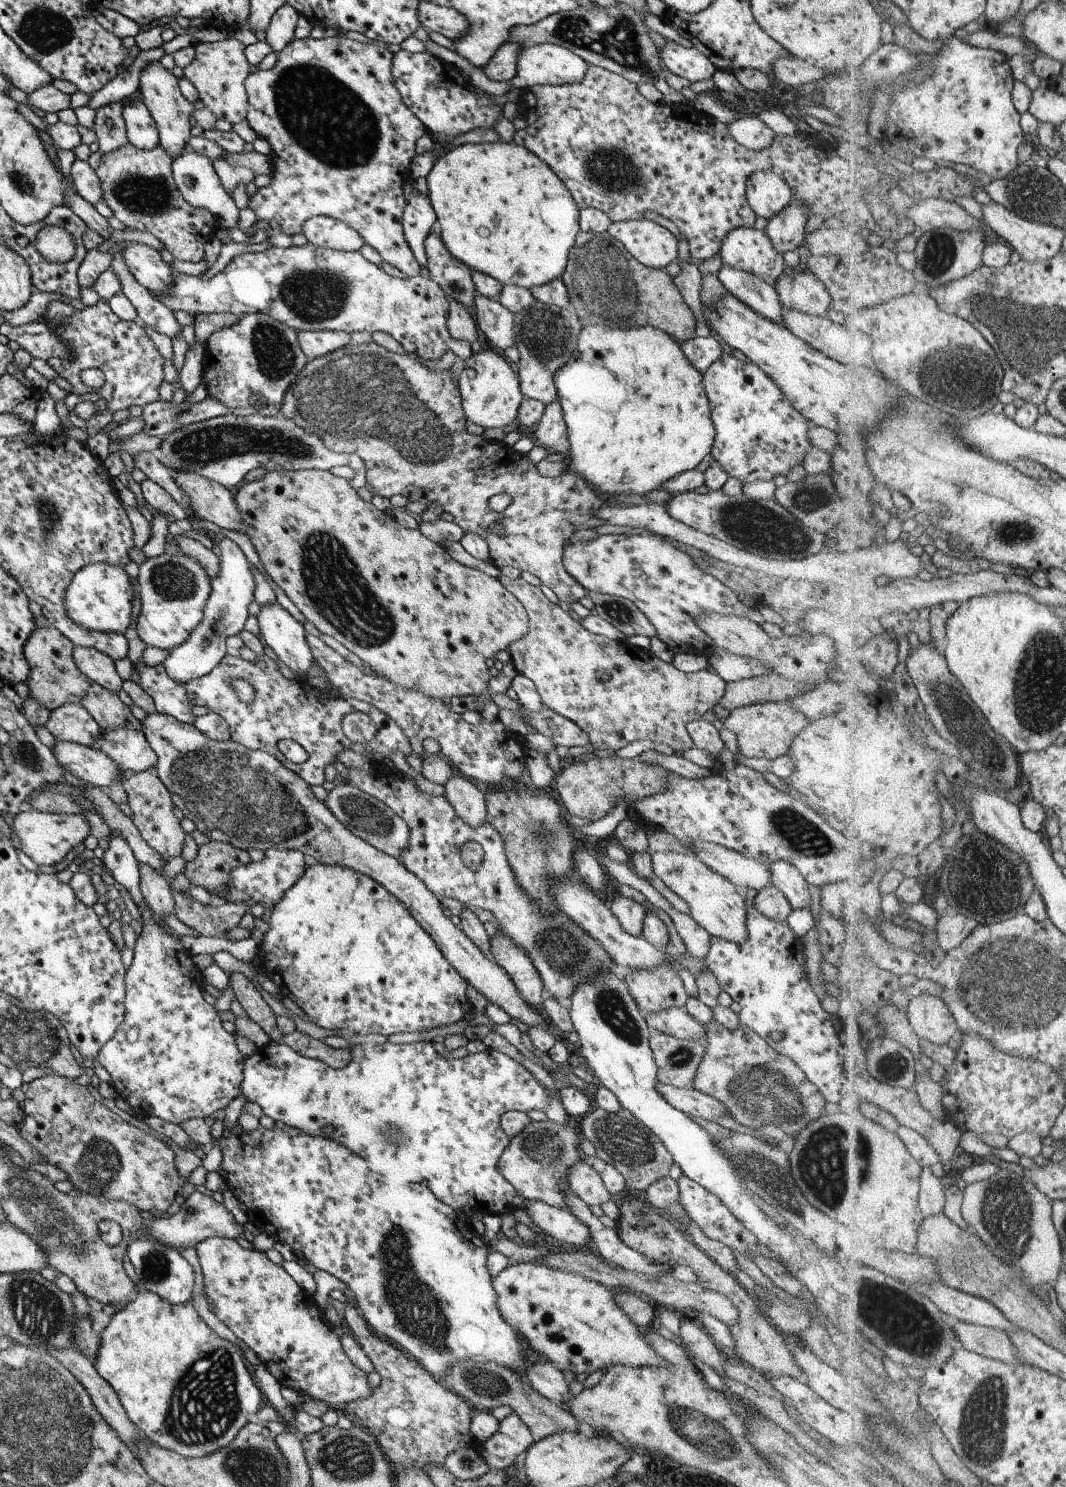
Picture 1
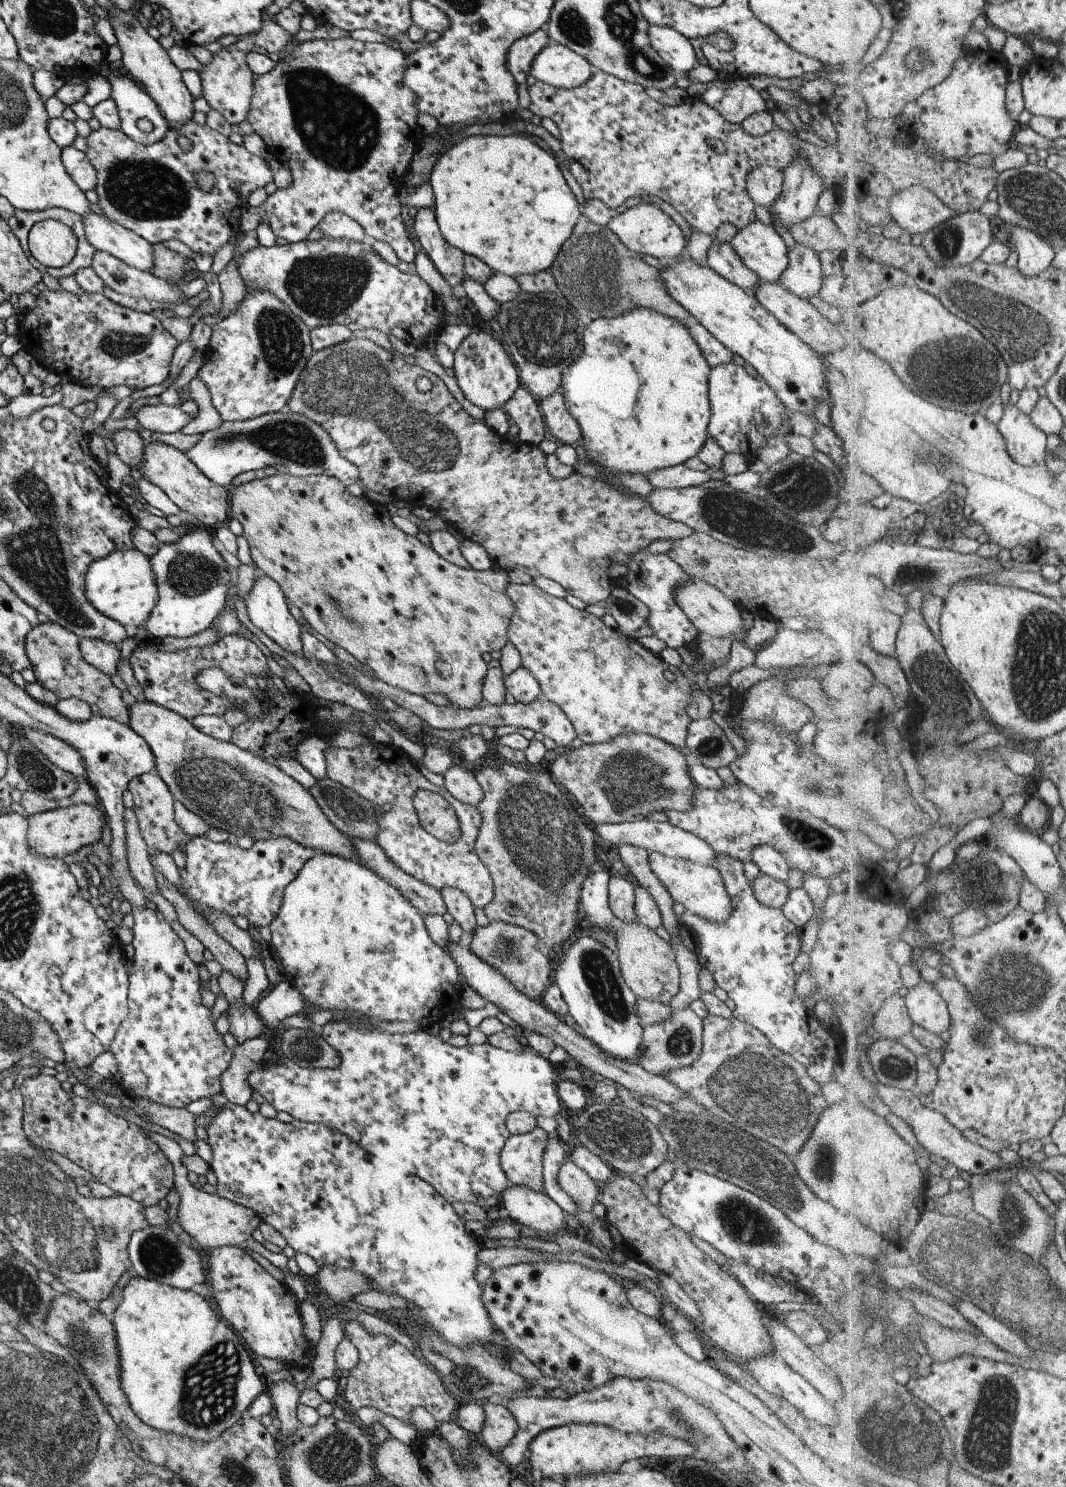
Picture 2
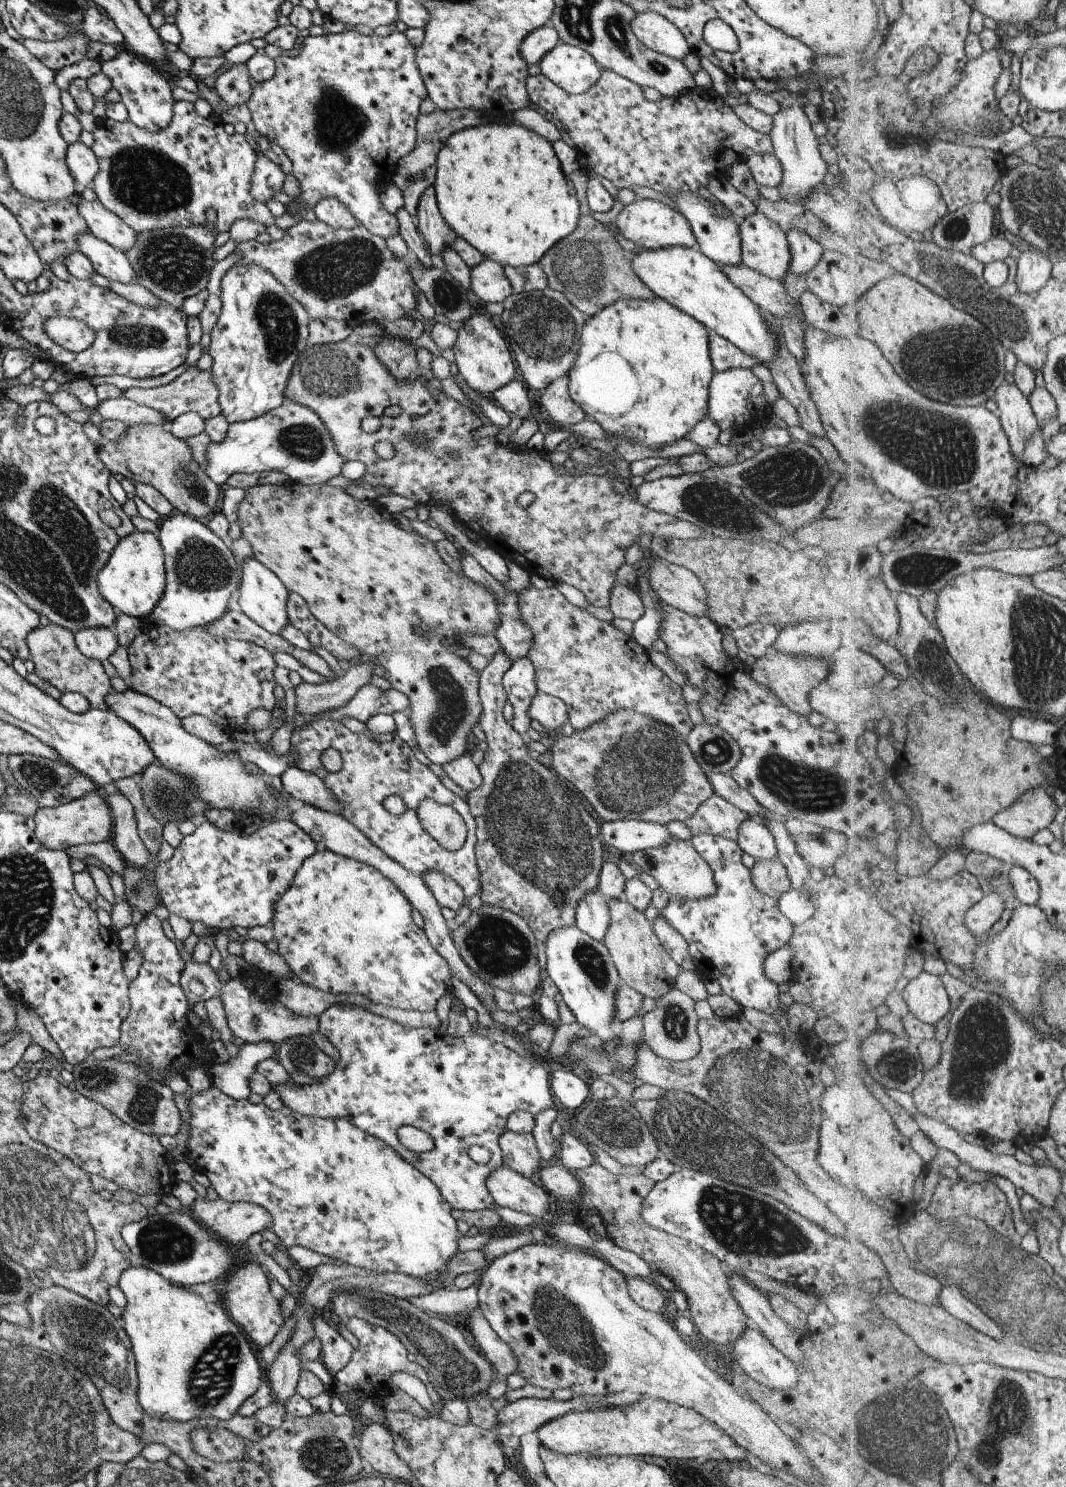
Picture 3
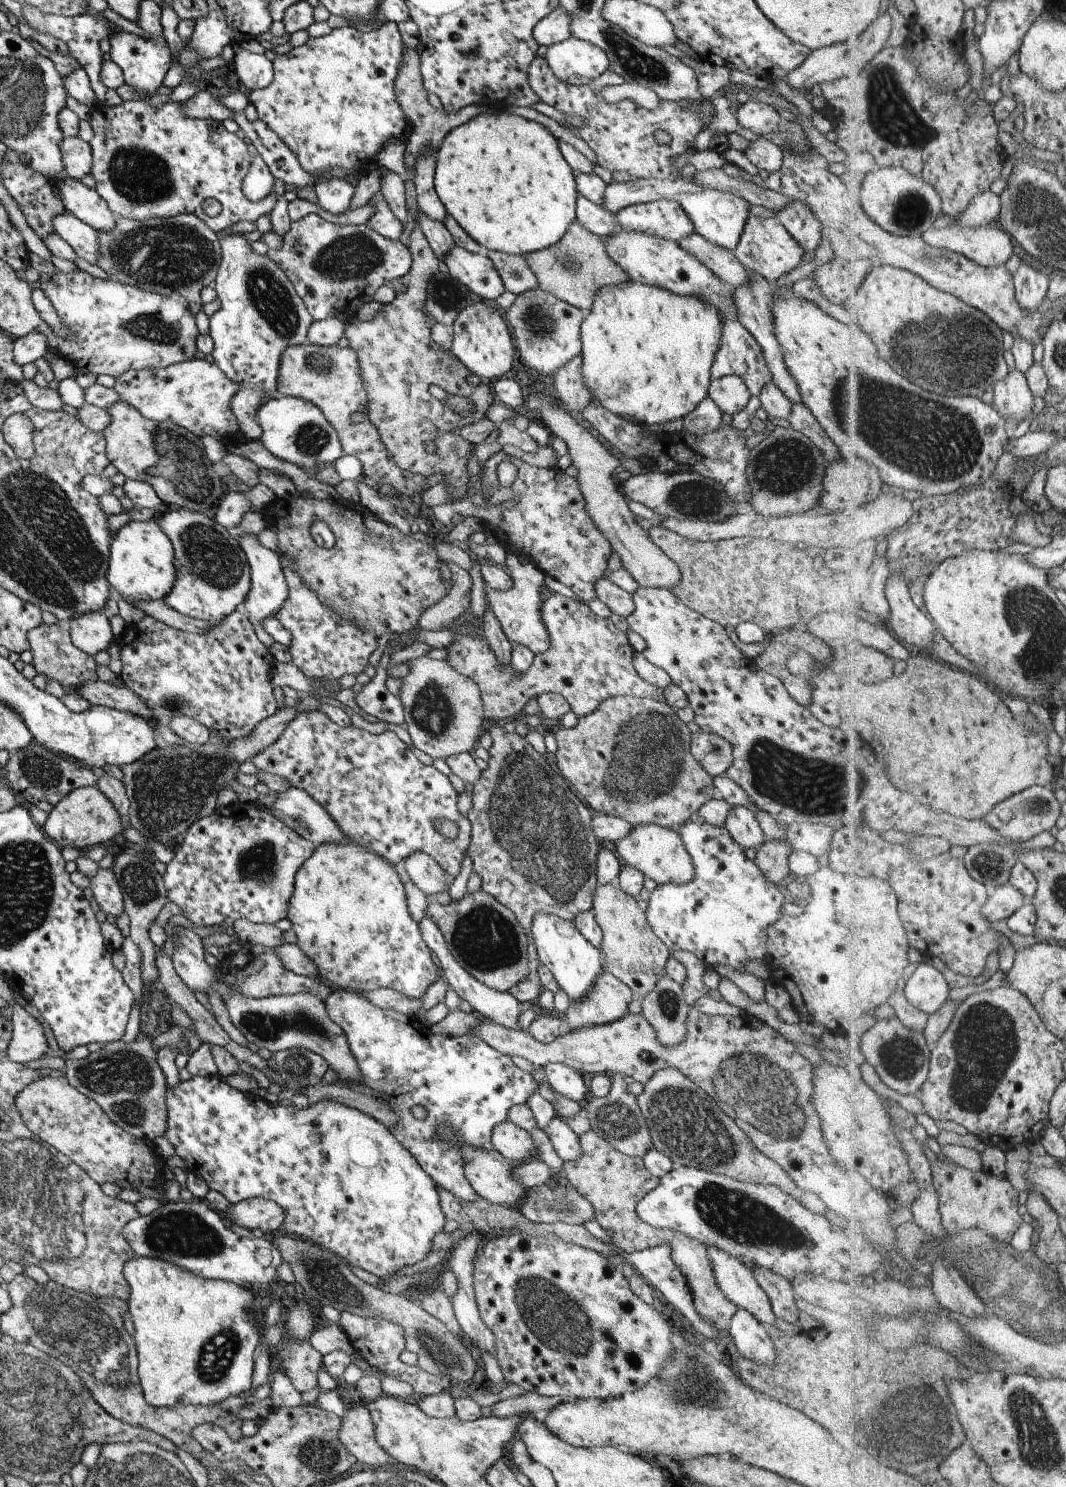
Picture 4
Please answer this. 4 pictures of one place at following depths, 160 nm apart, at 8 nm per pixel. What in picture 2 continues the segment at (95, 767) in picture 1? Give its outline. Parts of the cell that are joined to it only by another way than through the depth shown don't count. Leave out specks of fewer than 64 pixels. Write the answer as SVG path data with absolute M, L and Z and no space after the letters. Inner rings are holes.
M23 728L22 736L57 768L71 773L74 777L86 776L86 768L80 754L66 742L32 728Z

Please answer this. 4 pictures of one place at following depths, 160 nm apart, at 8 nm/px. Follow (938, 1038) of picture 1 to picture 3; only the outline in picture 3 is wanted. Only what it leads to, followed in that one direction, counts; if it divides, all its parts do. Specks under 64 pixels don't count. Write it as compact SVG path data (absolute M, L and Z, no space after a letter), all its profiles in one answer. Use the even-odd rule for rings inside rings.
M921 971L914 979L903 982L903 998L911 1013L922 1022L934 1025L951 1010L951 1000L939 975Z

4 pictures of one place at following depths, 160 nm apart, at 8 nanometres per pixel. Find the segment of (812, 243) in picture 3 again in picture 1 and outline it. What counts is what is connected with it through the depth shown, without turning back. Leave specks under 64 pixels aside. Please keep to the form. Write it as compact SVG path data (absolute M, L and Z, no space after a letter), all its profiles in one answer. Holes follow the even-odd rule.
M794 269L775 280L775 292L783 307L813 316L827 315L830 296L809 269Z

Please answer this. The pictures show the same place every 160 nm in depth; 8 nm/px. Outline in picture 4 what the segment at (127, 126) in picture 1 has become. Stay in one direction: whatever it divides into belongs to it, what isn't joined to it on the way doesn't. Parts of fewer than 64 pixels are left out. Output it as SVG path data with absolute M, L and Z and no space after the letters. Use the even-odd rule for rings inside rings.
M115 28L109 36L109 59L121 70L123 82L144 96L157 94L157 89L163 84L167 68L171 66L171 54L162 36L137 36L131 32Z

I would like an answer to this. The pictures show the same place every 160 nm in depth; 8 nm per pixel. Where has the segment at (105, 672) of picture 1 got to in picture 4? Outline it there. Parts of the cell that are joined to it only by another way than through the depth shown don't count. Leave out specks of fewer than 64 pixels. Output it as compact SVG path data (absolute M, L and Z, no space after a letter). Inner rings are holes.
M101 612L71 618L65 627L73 646L87 655L106 652L109 644L115 640L108 619Z

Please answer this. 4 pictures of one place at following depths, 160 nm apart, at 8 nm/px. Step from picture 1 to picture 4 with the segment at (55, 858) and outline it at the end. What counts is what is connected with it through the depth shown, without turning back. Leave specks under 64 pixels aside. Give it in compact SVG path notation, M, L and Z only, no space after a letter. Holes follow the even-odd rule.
M85 786L61 798L51 812L47 813L41 830L47 839L56 842L57 847L75 848L83 852L94 846L103 846L104 842L120 834L121 822L113 804L97 790L96 786Z

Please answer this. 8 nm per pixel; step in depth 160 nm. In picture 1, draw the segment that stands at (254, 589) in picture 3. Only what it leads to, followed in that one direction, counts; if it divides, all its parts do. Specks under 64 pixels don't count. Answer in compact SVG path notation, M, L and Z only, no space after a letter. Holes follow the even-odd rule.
M277 601L259 607L258 633L280 662L294 673L307 676L313 657L305 640L305 630Z

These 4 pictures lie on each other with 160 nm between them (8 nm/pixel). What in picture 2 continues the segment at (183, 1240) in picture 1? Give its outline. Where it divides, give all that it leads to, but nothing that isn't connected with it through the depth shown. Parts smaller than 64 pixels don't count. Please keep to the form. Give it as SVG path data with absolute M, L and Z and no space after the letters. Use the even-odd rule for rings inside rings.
M143 1130L145 1131L145 1134L149 1135L149 1139L155 1143L160 1149L161 1152L168 1158L168 1161L171 1163L172 1166L172 1180L174 1181L174 1189L175 1192L177 1192L178 1196L179 1196L179 1202L178 1202L178 1208L177 1208L177 1222L179 1223L179 1226L181 1226L181 1228L190 1236L192 1242L194 1243L195 1246L197 1246L199 1249L206 1249L206 1248L217 1248L217 1247L239 1247L241 1250L245 1249L245 1250L252 1250L253 1252L257 1252L257 1254L260 1254L261 1256L263 1256L263 1258L265 1260L268 1260L273 1266L276 1266L282 1273L283 1273L283 1282L284 1285L286 1286L286 1288L293 1294L293 1296L295 1296L296 1299L298 1299L300 1302L302 1302L303 1300L308 1299L308 1294L305 1292L305 1288L303 1287L301 1280L299 1279L298 1275L294 1275L293 1273L291 1273L288 1269L287 1266L285 1265L285 1262L287 1262L287 1258L283 1255L283 1253L273 1253L270 1252L266 1249L263 1248L263 1245L261 1245L260 1243L257 1243L252 1237L251 1237L251 1232L253 1232L253 1230L255 1230L255 1228L257 1228L258 1224L261 1222L260 1218L251 1210L248 1209L246 1206L228 1201L226 1198L222 1198L217 1194L211 1194L211 1193L207 1193L207 1192L203 1192L201 1191L201 1189L195 1189L193 1188L193 1185L191 1183L189 1183L189 1181L187 1181L187 1177L186 1177L186 1168L185 1166L183 1166L183 1163L181 1162L181 1159L183 1158L183 1152L181 1151L181 1149L179 1148L179 1145L177 1145L177 1143L175 1143L175 1141L172 1141L171 1139L168 1139L167 1137L162 1137L160 1134L154 1133L154 1132L150 1132L147 1130Z

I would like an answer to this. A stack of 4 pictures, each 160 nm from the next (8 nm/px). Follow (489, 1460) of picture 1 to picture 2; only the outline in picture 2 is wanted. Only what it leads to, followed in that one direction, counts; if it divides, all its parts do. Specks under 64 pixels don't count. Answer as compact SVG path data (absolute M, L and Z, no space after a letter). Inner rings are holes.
M481 1402L480 1407L484 1412L484 1421L478 1440L499 1456L502 1448L512 1439L516 1429L515 1420L504 1404Z

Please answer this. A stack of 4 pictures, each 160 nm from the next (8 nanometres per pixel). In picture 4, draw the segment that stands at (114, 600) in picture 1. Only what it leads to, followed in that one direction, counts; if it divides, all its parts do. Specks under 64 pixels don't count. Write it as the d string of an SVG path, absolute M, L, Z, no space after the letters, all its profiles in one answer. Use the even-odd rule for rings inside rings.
M156 519L127 522L114 534L105 574L107 584L129 604L162 600L173 586L173 550Z

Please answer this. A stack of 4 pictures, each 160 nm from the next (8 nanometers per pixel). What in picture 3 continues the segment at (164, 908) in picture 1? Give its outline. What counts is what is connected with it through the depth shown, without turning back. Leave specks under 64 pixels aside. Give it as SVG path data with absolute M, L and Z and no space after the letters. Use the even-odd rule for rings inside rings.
M121 793L103 794L113 818L113 846L120 852L126 865L143 867L152 860L150 852L136 831L136 820L131 803Z

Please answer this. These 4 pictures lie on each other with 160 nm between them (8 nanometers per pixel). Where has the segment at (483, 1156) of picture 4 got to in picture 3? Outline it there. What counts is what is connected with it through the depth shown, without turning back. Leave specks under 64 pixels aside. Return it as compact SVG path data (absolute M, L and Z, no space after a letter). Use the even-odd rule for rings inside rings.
M503 1164L493 1169L484 1182L494 1206L533 1214L538 1220L552 1211L551 1196L533 1180Z

